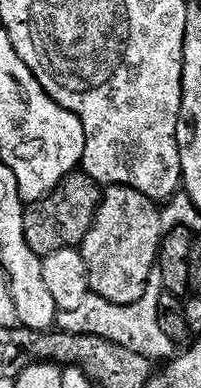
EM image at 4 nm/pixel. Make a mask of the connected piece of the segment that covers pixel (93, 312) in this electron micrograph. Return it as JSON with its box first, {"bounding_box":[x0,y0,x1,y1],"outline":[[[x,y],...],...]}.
{"bounding_box":[57,284,175,360],"outline":[[[150,284],[139,301],[126,306],[111,304],[91,292],[75,308],[60,311],[57,326],[67,334],[99,336],[103,340],[111,340],[111,344],[123,344],[123,348],[131,348],[131,352],[150,360],[158,360],[157,358],[169,360],[174,357],[175,347],[171,340],[167,340],[163,328],[159,328],[157,306],[162,297],[163,291],[157,284]]]}

